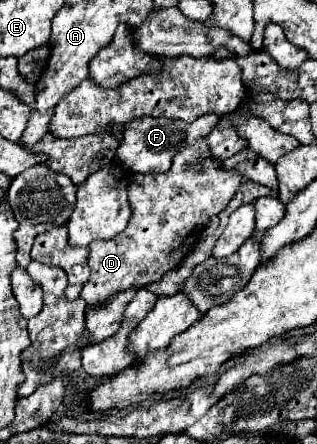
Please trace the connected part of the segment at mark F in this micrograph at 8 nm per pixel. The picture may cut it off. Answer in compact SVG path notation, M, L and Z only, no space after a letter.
M200 115L196 121L180 121L168 117L140 117L126 125L124 135L120 137L120 147L116 151L116 159L120 165L134 173L166 173L170 163L178 151L192 147L194 143L202 143L208 139L214 125L218 125L218 115Z

